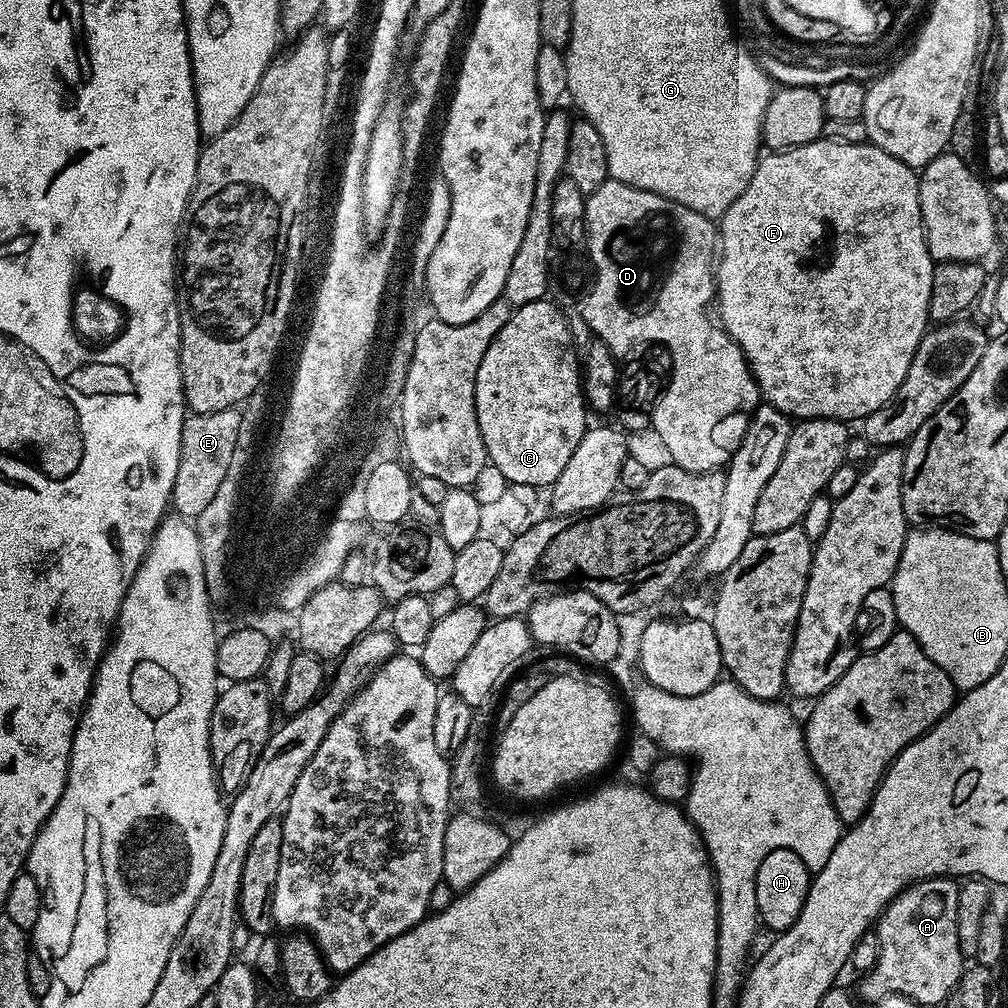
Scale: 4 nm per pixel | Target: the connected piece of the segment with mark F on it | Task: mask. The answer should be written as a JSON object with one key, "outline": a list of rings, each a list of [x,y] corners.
{"outline":[[[821,138],[811,140],[808,144],[803,144],[797,148],[785,148],[783,150],[773,151],[772,156],[765,155],[759,161],[754,170],[754,174],[750,178],[750,182],[746,186],[746,190],[742,190],[742,194],[738,194],[738,198],[730,206],[730,210],[726,210],[724,215],[718,221],[718,263],[715,265],[716,274],[716,294],[714,297],[714,308],[720,311],[718,316],[719,323],[722,325],[728,336],[734,343],[740,346],[742,354],[746,358],[746,362],[752,371],[752,377],[755,378],[756,384],[760,387],[760,395],[767,403],[772,404],[778,410],[782,410],[782,414],[786,414],[790,418],[797,421],[802,420],[819,420],[821,422],[831,422],[834,420],[842,420],[845,422],[863,421],[865,416],[869,416],[874,410],[881,408],[886,402],[890,402],[890,398],[898,390],[898,386],[902,386],[902,378],[906,378],[906,370],[910,370],[910,362],[914,358],[914,350],[918,350],[918,342],[922,342],[924,333],[930,327],[928,318],[928,307],[930,306],[930,290],[932,289],[932,270],[934,261],[928,243],[924,240],[924,223],[922,222],[922,210],[920,209],[920,178],[919,175],[910,166],[906,166],[906,162],[902,162],[898,158],[894,158],[890,154],[886,154],[886,150],[882,150],[877,144],[871,142],[862,144],[841,143],[836,139]]]}

